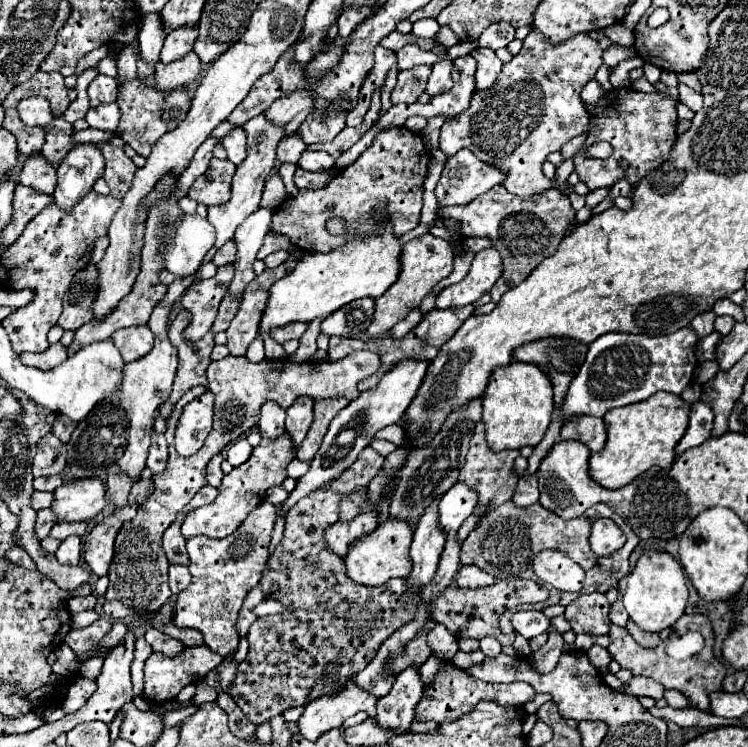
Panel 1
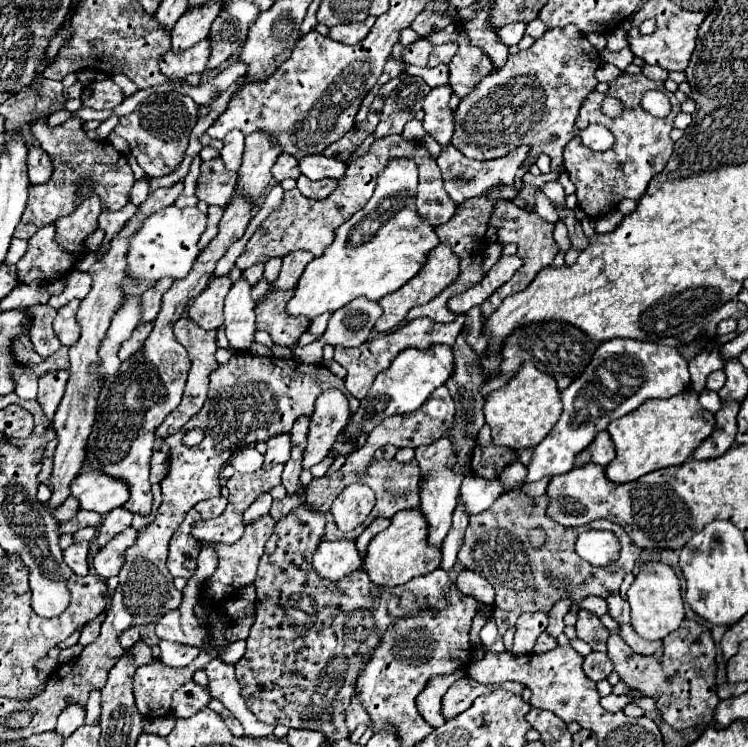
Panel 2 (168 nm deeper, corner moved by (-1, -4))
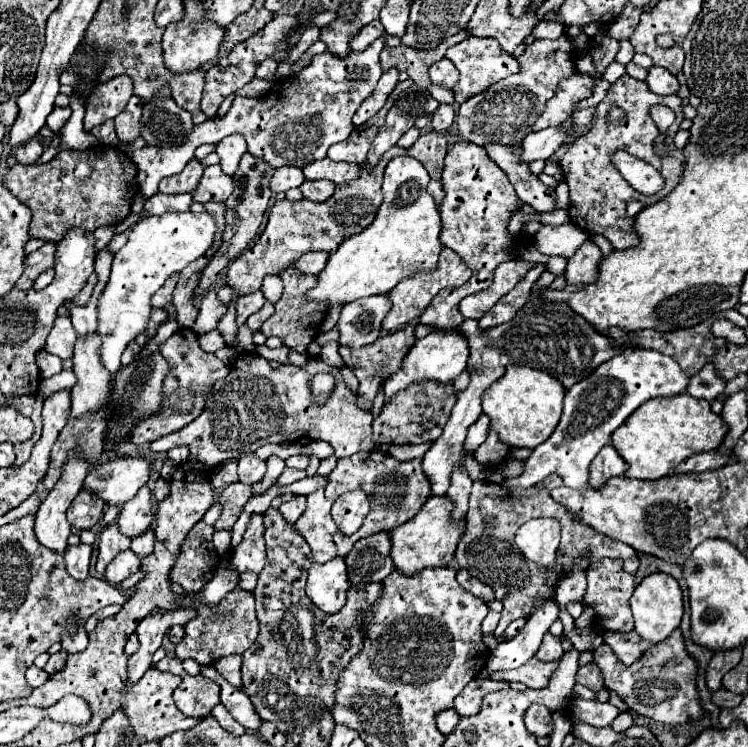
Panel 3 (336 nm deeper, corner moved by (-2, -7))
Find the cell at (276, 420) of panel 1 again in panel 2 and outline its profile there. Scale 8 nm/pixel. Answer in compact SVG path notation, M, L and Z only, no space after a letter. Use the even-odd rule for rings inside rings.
M281 434L281 436L267 440L263 470L271 470L275 464L285 464L289 460L289 446L291 446L289 434Z

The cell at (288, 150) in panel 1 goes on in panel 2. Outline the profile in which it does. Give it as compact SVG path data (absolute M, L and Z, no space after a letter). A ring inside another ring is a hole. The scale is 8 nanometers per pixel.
M281 154L271 170L275 182L283 182L285 178L299 178L299 166L297 166L297 160L291 158L289 154Z

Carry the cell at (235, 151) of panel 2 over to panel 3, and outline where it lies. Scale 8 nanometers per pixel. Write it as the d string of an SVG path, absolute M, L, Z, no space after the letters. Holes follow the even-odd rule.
M228 135L216 145L216 153L220 155L222 171L232 175L240 163L240 157L246 153L246 141L240 135Z

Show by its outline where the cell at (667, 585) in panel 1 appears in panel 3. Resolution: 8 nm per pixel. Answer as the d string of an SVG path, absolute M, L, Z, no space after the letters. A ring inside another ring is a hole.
M652 573L642 579L642 583L634 589L630 597L630 609L634 615L634 629L640 637L644 637L650 643L664 641L682 621L684 613L684 601L682 601L682 589L678 581L672 575L666 573Z

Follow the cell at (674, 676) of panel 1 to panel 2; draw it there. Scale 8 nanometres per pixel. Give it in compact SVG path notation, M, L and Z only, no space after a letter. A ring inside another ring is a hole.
M685 620L673 632L673 636L689 640L689 654L683 658L675 658L675 664L663 652L657 652L653 656L633 654L631 648L619 638L619 634L611 634L607 638L607 656L611 658L619 678L631 690L639 690L643 696L655 698L661 718L669 726L673 726L675 730L709 726L719 704L719 696L715 692L715 644L709 630L693 620Z

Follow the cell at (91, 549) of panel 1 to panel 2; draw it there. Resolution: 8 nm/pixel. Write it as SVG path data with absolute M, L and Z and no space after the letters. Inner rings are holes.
M127 528L123 534L117 534L107 546L103 546L103 550L97 552L97 556L93 560L95 572L105 580L111 576L117 576L123 562L125 562L123 560L125 550L135 544L135 538L137 538L137 534L133 528Z

